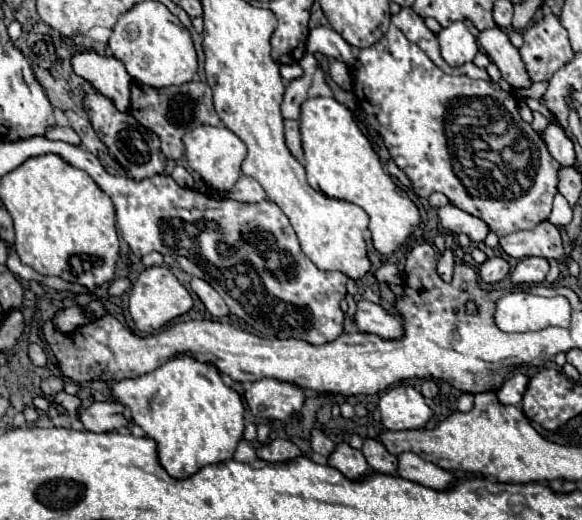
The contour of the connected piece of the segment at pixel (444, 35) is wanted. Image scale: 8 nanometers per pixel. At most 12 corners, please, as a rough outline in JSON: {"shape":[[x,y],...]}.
{"shape":[[462,21],[438,33],[442,57],[450,67],[470,63],[476,37]]}

